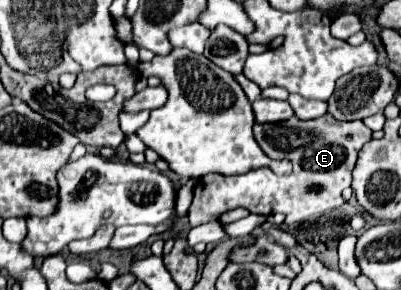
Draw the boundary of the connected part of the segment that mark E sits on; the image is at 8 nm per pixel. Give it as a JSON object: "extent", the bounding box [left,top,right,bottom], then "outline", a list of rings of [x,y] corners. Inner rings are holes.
{"extent":[188,114,372,226],"outline":[[[330,114],[306,122],[292,116],[290,120],[276,124],[254,124],[254,138],[270,158],[292,160],[294,172],[290,176],[276,176],[270,168],[260,168],[240,176],[202,176],[194,186],[194,200],[188,212],[190,226],[218,220],[222,212],[238,206],[262,216],[280,212],[284,214],[284,224],[308,220],[308,216],[322,216],[324,212],[342,206],[342,190],[350,186],[358,152],[368,140],[372,140],[372,130],[360,120],[338,122]],[[310,184],[322,184],[324,190],[320,194],[308,194],[306,186]]]}

